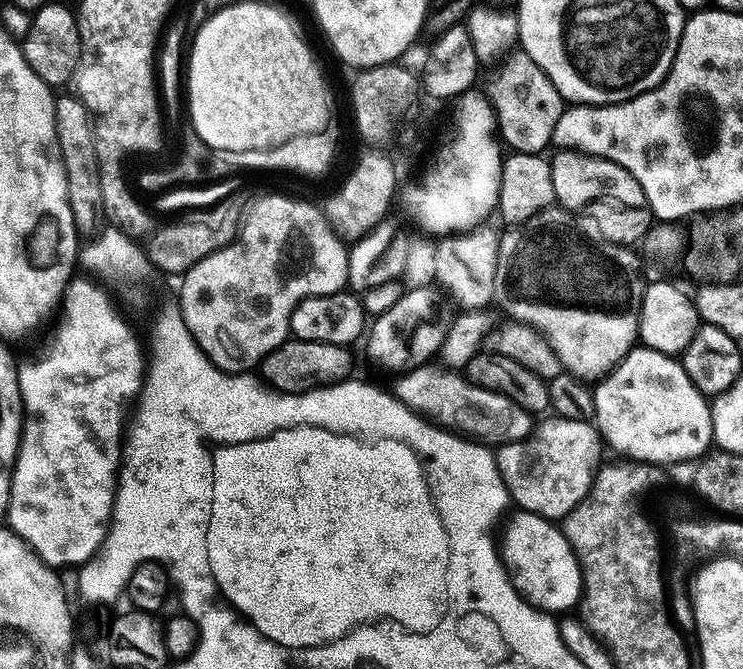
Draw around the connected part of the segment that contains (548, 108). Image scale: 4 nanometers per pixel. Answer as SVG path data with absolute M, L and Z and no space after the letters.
M522 50L509 51L492 70L492 77L485 82L482 92L491 107L491 112L496 116L499 139L507 147L509 144L512 152L543 153L544 147L552 144L554 126L558 126L558 118L562 118L564 113L566 107L564 97L554 86L554 82L550 82L548 75L538 66L538 62L534 62L534 58L530 58L530 54L526 54Z

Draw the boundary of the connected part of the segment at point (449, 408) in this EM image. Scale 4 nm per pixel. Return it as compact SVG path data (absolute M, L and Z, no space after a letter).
M435 364L420 365L417 368L409 369L401 373L395 384L392 386L393 395L396 399L402 401L408 408L419 412L421 415L432 419L441 427L454 431L459 435L468 438L475 438L477 441L488 446L499 446L508 444L510 441L524 440L525 437L532 434L534 430L533 415L522 410L516 402L510 402L505 395L498 394L496 391L488 391L485 388L477 386L465 375L447 367Z

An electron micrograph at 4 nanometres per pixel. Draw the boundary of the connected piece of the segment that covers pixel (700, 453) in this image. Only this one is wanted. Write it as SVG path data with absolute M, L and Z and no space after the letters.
M633 347L632 351L627 352L619 364L595 385L592 397L596 407L594 424L603 443L607 447L609 444L614 451L621 452L624 455L621 457L629 461L651 466L669 466L703 457L713 447L712 405L704 393L694 386L694 382L690 382L683 363L676 356L667 356L665 352L653 348Z

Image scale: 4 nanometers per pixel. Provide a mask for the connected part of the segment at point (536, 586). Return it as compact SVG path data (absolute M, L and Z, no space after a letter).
M533 512L515 513L512 525L502 532L502 559L512 577L512 585L527 604L542 612L557 614L581 603L582 581L580 562L563 531L553 521L544 520Z

